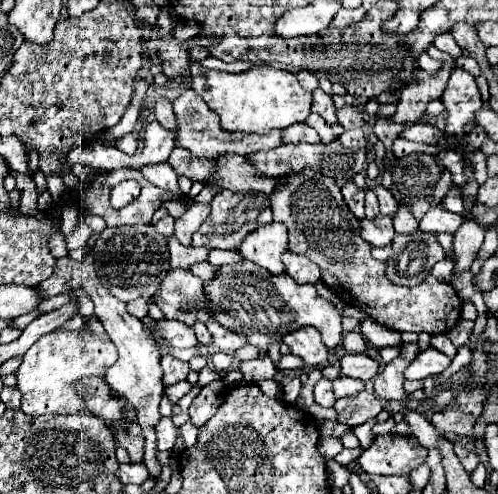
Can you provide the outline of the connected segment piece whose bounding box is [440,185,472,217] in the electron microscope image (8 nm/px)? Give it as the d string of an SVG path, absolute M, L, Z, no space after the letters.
M450 185L448 193L444 195L444 199L442 199L440 205L446 207L448 211L456 211L456 213L462 215L462 217L472 217L470 211L466 211L466 207L464 207L464 203L462 203L462 197L460 197L460 193L458 193L458 189L456 189L456 185Z

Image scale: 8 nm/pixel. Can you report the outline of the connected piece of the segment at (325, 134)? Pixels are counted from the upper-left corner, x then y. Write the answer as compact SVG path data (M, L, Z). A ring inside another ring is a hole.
M310 113L308 119L306 119L306 123L317 131L323 143L331 143L335 140L336 137L334 134L330 133L329 125L320 117L320 115Z

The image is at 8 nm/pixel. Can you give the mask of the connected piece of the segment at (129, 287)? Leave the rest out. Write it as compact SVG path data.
M130 225L104 229L94 245L96 273L100 283L122 303L138 297L152 299L162 283L162 275L170 271L170 253L164 235L158 235L154 225Z

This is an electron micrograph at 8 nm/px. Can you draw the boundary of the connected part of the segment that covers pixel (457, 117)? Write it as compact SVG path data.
M452 69L448 87L442 95L446 107L446 137L450 145L460 145L464 137L464 125L474 121L474 113L482 107L476 79L464 69Z

